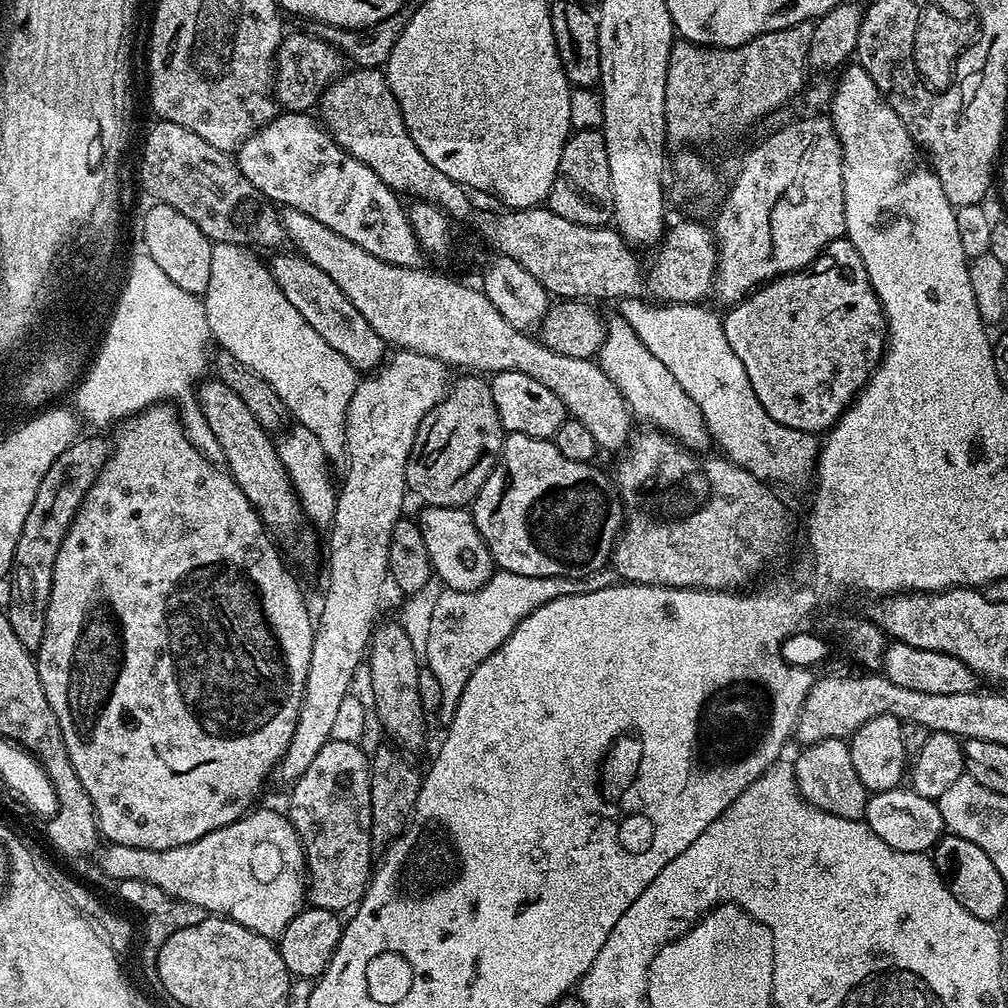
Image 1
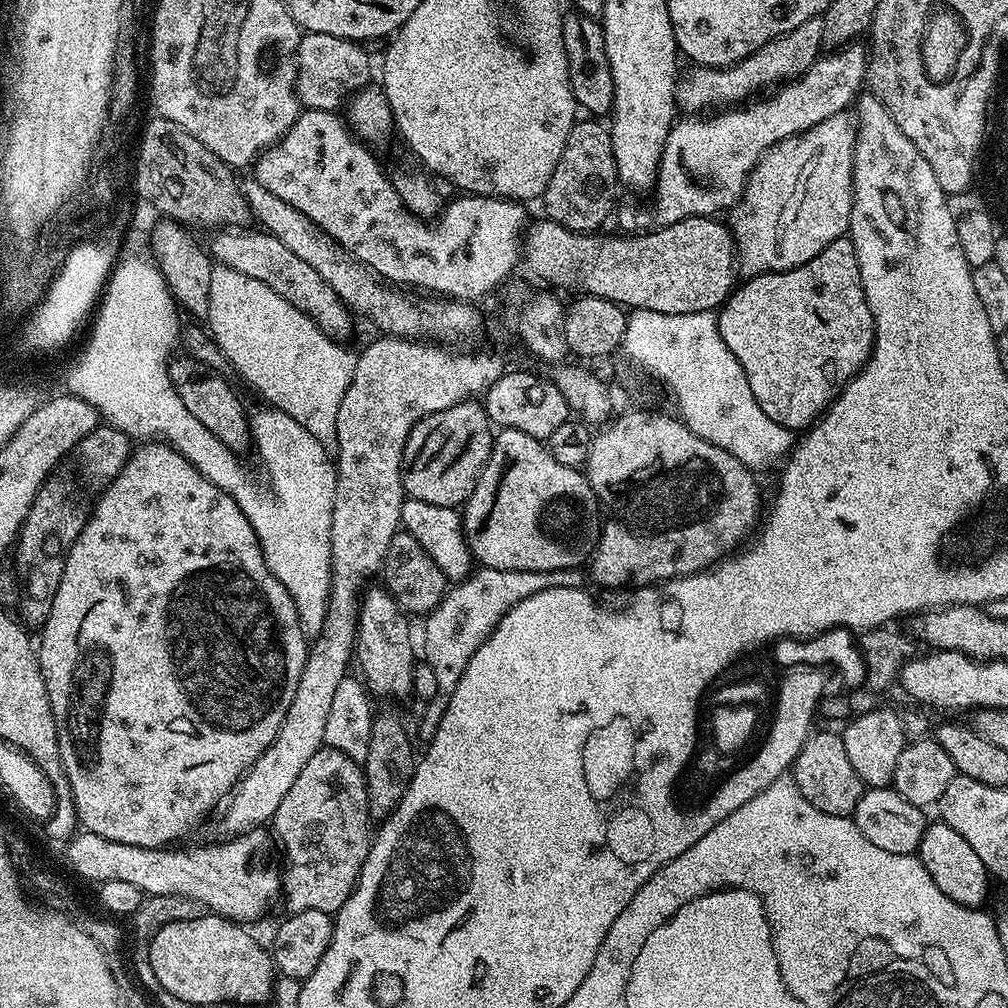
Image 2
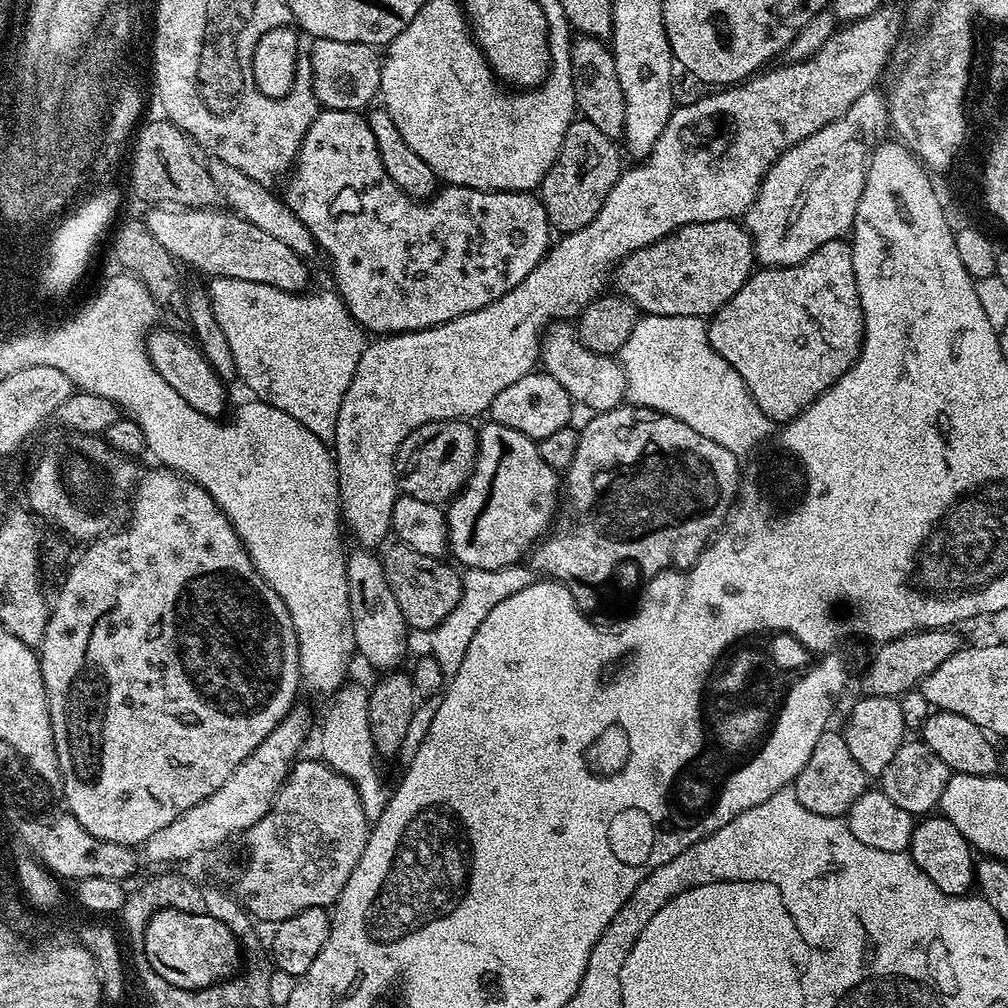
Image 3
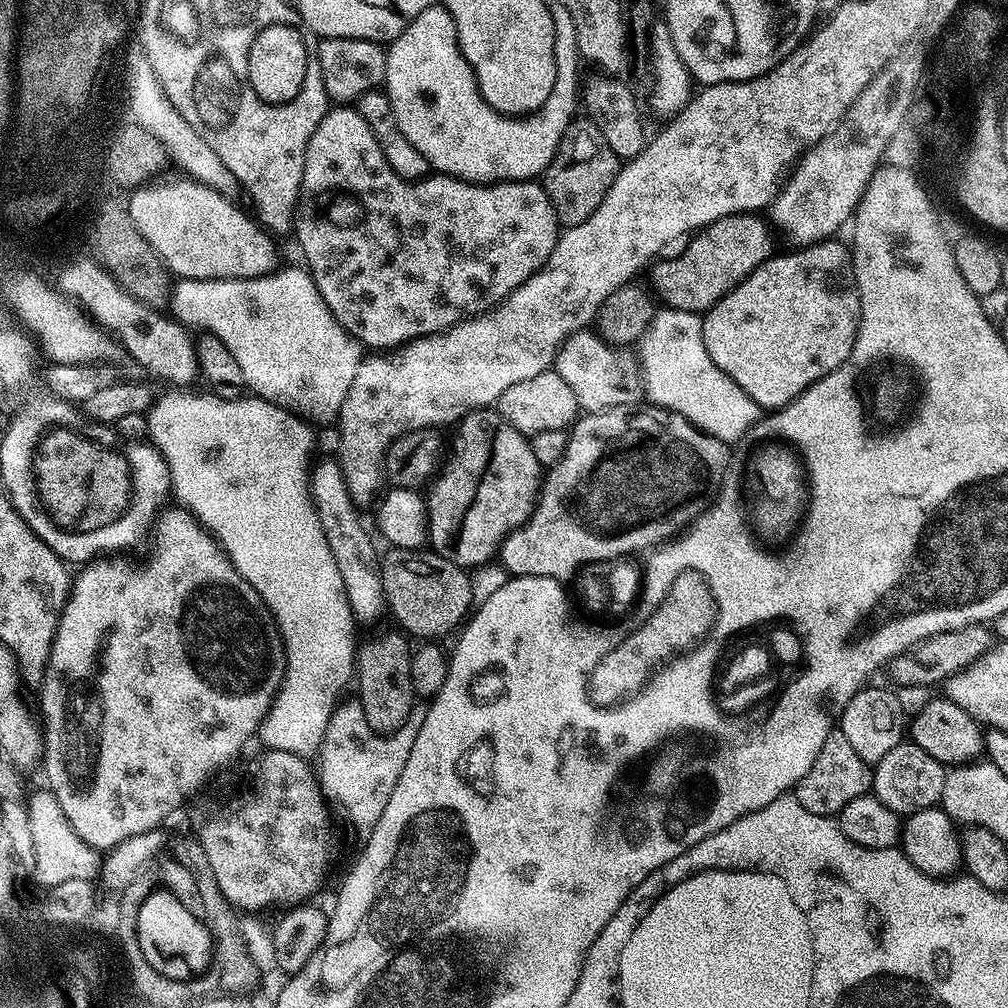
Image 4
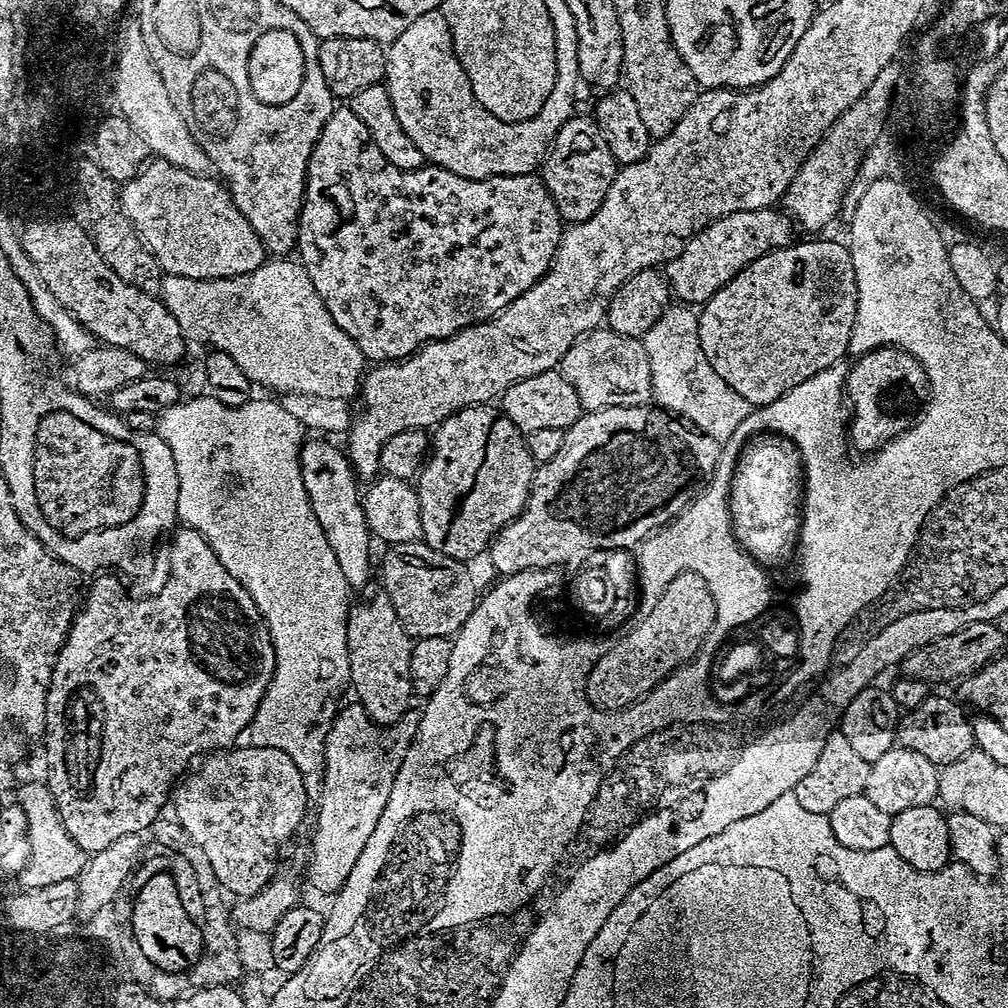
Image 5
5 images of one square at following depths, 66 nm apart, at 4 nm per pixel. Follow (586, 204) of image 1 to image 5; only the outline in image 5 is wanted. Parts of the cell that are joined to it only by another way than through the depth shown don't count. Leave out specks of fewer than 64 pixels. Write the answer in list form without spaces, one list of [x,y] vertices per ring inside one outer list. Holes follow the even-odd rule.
[[[576,114],[560,127],[548,149],[542,165],[542,179],[550,198],[554,198],[561,221],[574,225],[590,218],[594,210],[602,206],[617,171],[614,154],[610,154],[610,146],[606,146],[606,138],[602,138],[602,130],[598,130],[595,119],[588,117],[587,120]]]

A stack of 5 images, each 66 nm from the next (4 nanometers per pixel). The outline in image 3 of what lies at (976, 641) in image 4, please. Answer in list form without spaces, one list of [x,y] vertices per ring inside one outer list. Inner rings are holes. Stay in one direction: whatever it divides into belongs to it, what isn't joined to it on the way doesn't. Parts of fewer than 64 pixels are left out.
[[[929,628],[907,632],[905,636],[899,636],[893,640],[885,640],[880,648],[872,656],[868,664],[868,673],[864,676],[863,691],[868,694],[887,694],[901,697],[906,692],[913,691],[921,681],[942,666],[950,654],[954,654],[961,648],[962,640],[952,628]]]

